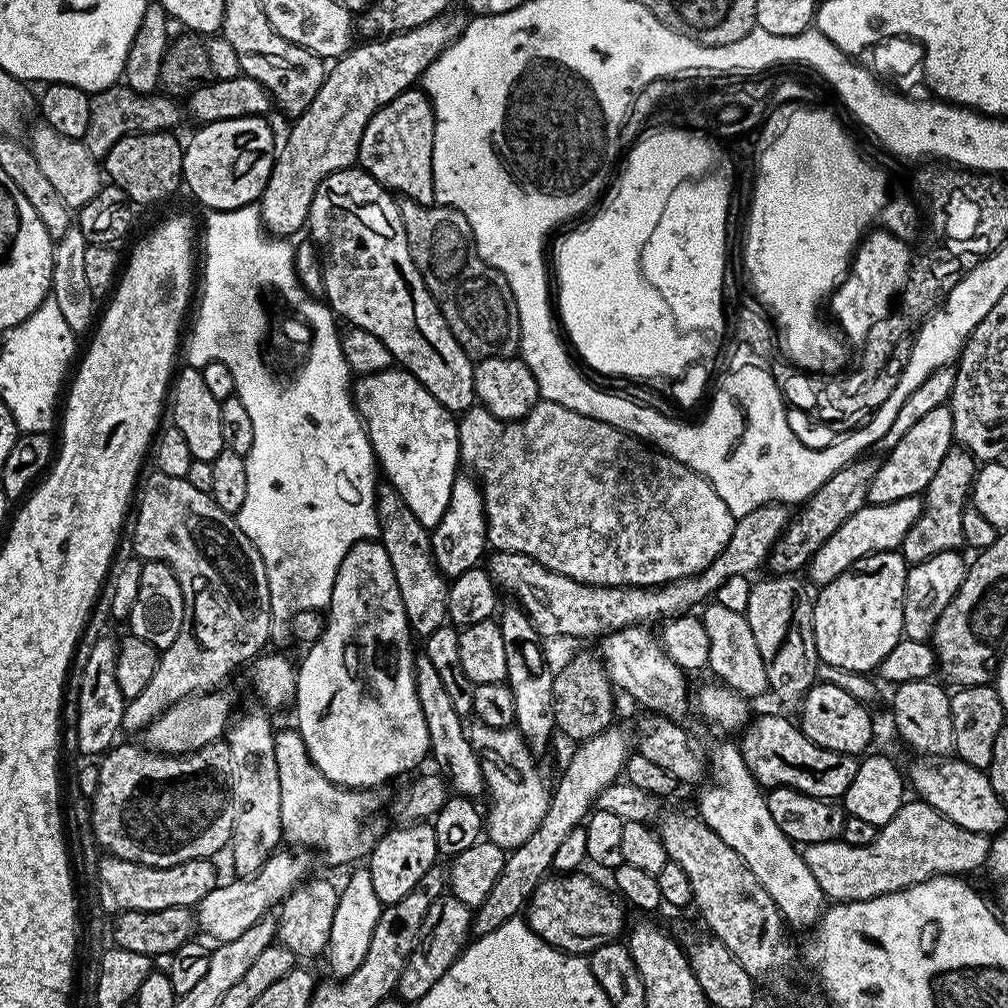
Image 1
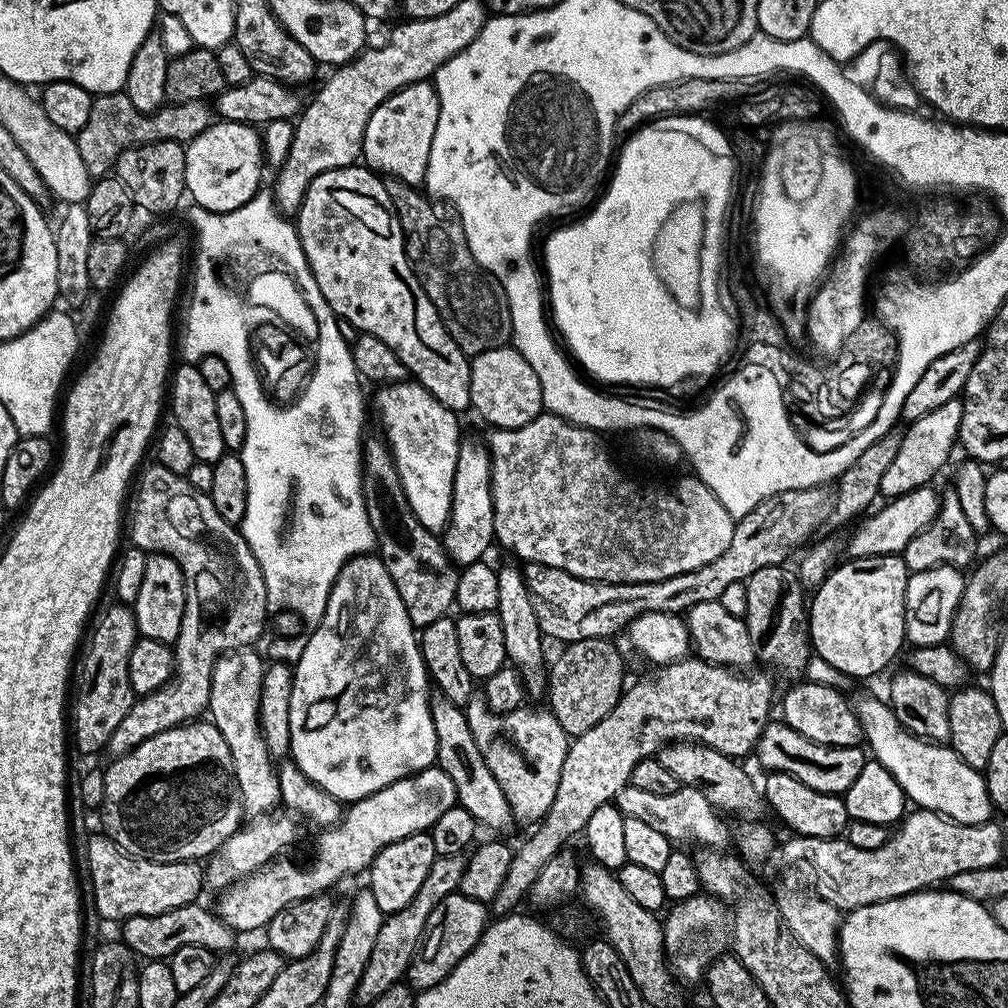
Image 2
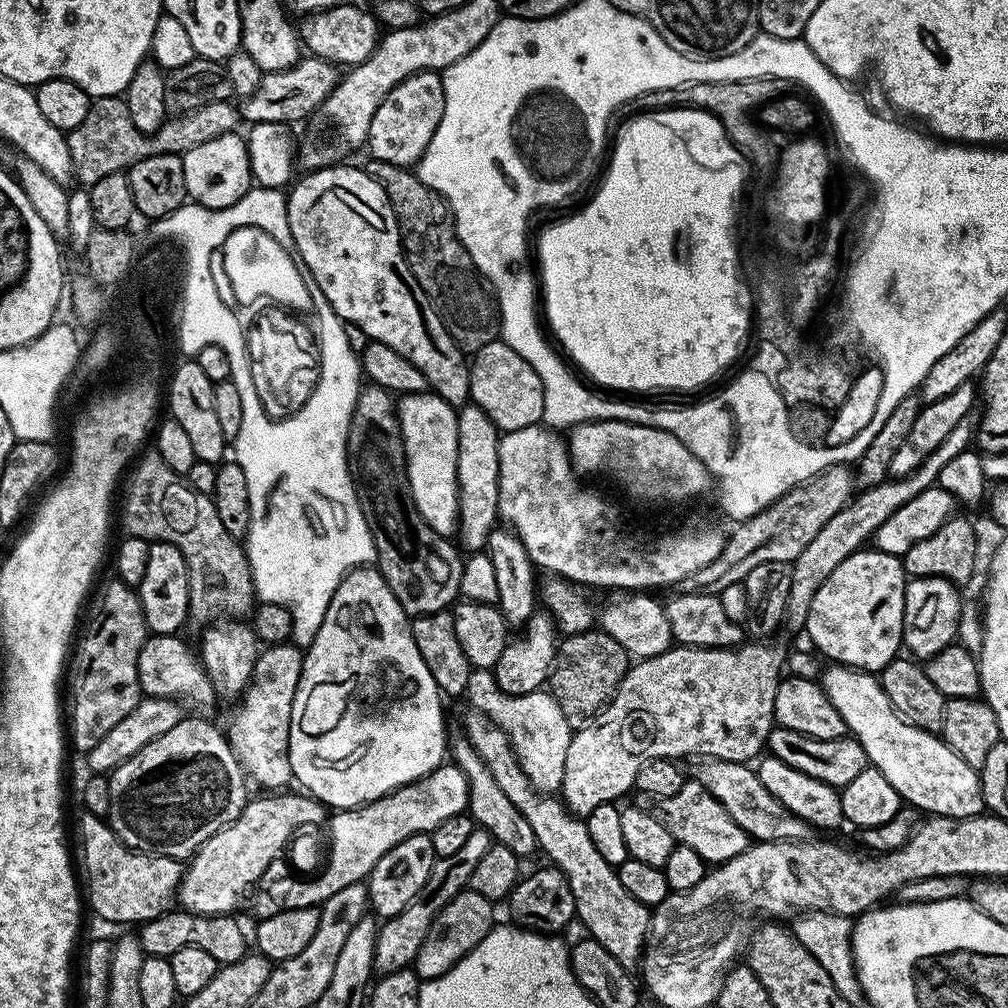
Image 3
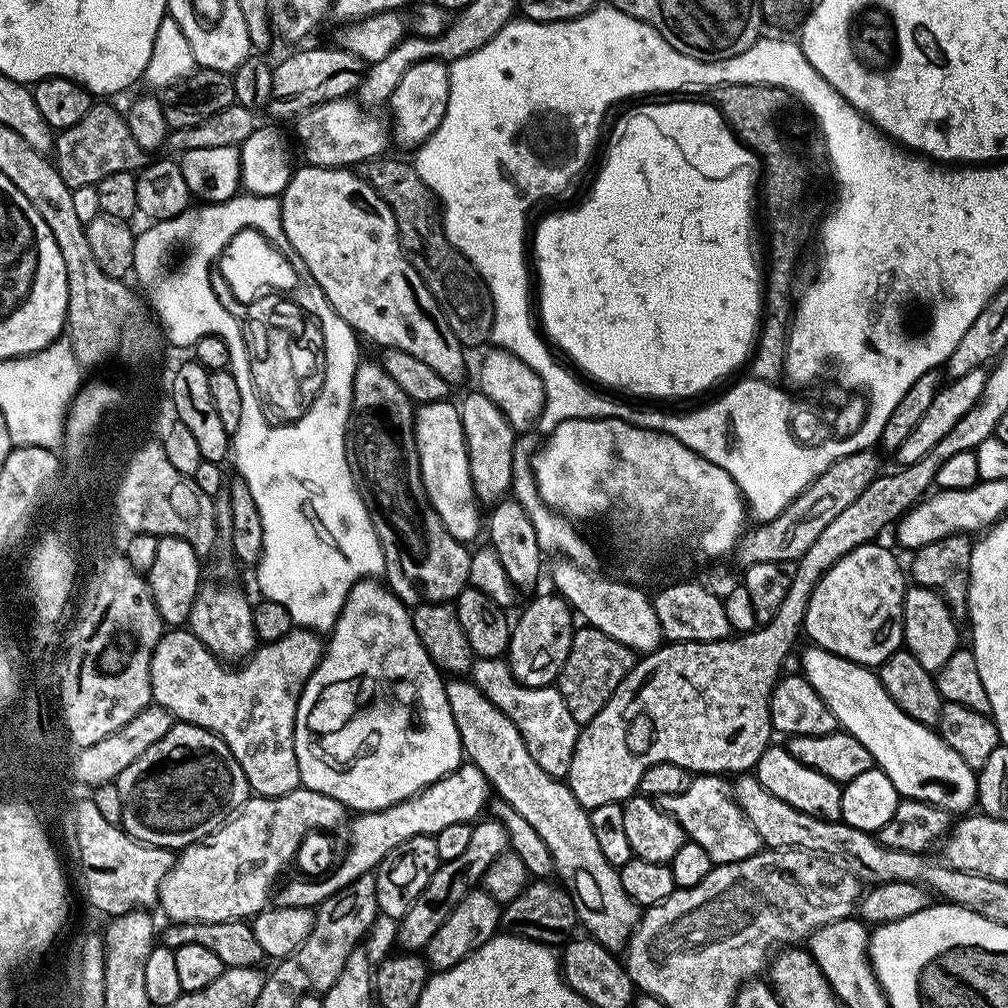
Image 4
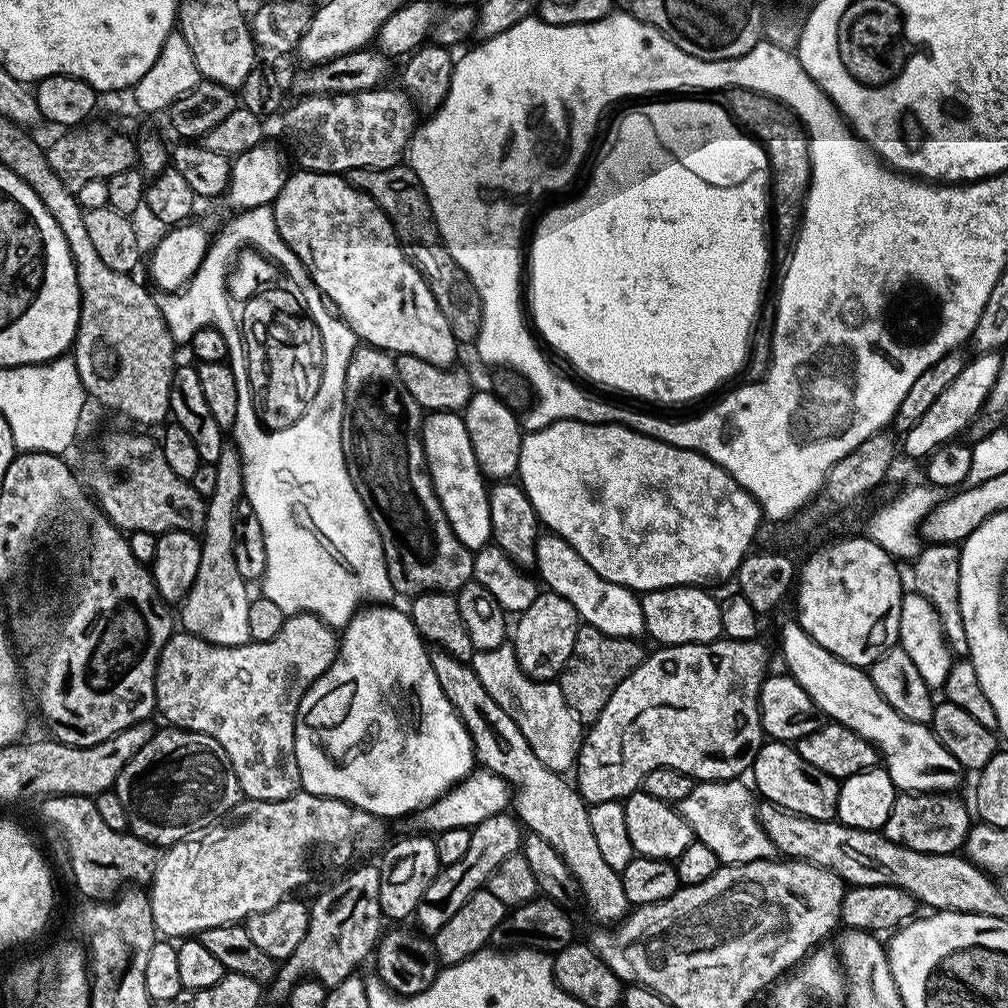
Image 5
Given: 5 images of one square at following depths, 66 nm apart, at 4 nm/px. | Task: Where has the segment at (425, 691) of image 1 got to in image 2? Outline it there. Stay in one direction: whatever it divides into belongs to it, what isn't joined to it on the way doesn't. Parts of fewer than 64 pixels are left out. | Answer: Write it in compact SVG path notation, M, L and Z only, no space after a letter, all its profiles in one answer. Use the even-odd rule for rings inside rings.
M436 694L430 699L430 718L434 718L434 734L436 735L436 764L446 774L450 774L450 782L454 782L456 802L459 807L466 809L476 820L481 829L489 828L489 833L504 834L514 827L510 804L506 802L506 794L502 794L502 786L498 786L498 778L490 774L490 766L486 766L486 758L482 758L482 750L478 750L478 742L474 742L474 734L470 734L470 722L468 713L463 707L450 698Z

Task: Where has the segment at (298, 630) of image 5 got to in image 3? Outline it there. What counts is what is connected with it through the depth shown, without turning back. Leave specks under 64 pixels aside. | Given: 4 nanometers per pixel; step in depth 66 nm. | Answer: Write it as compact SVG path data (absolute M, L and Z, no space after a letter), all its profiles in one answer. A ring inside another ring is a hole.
M162 634L161 636L149 635L148 641L142 646L142 654L138 654L138 682L140 691L145 697L157 696L163 700L175 700L188 704L212 704L217 703L218 697L208 672L203 663L198 659L197 653L183 640L183 635ZM292 642L265 647L256 660L252 681L244 689L232 721L226 727L228 745L236 760L249 777L252 776L264 790L284 790L293 783L288 743L290 718L294 710L294 694L304 665L304 652Z

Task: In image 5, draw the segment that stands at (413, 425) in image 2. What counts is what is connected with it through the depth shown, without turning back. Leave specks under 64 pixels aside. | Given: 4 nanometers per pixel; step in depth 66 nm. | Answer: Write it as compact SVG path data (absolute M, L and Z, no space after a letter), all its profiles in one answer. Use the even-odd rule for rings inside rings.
M430 412L420 425L420 441L424 443L424 458L428 461L428 473L436 491L438 502L450 522L450 530L473 550L485 548L492 538L490 526L489 485L480 471L478 458L474 458L474 446L470 446L470 434L466 434L466 422L460 412Z

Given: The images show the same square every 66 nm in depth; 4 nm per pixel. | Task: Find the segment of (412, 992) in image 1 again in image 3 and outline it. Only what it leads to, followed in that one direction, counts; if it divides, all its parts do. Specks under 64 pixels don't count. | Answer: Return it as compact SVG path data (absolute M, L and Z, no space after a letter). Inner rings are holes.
M471 890L459 892L457 896L450 898L450 902L446 902L446 906L442 906L414 961L421 981L437 980L442 974L449 972L458 961L466 958L466 954L470 954L470 950L474 950L474 946L478 946L478 942L482 942L482 938L486 938L486 934L490 934L498 920L492 908L495 908L493 901L482 898L482 894Z

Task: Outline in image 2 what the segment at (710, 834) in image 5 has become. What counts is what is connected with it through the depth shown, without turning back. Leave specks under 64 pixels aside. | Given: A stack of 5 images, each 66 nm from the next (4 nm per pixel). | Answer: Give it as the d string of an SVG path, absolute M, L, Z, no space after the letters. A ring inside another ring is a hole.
M629 783L628 787L616 795L614 803L624 816L639 818L640 821L654 826L654 830L658 830L661 834L666 834L666 838L673 842L689 840L690 843L700 844L696 846L703 846L708 850L724 850L729 847L727 844L730 844L730 836L728 840L728 828L724 825L725 817L710 803L706 798L706 794L702 794L693 788L681 786L678 790L674 790L674 794L650 794L647 790L638 790L638 786Z

